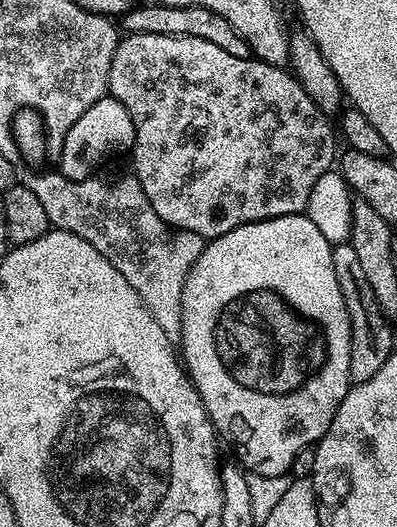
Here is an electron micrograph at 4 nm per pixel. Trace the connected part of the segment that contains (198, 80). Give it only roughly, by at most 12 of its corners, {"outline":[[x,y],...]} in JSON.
{"outline":[[126,34],[108,94],[170,229],[302,214],[332,122],[285,67]]}

